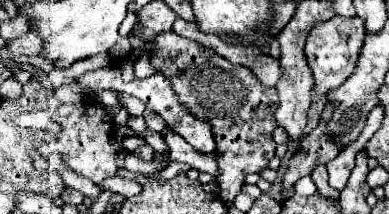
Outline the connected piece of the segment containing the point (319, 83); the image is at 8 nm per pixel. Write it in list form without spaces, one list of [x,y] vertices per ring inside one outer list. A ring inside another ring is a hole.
[[[333,17],[329,21],[317,23],[311,29],[305,43],[305,55],[315,77],[315,85],[313,85],[315,95],[327,95],[329,91],[337,89],[341,83],[349,79],[349,75],[357,67],[363,39],[365,39],[365,27],[363,27],[363,19],[359,17]]]

